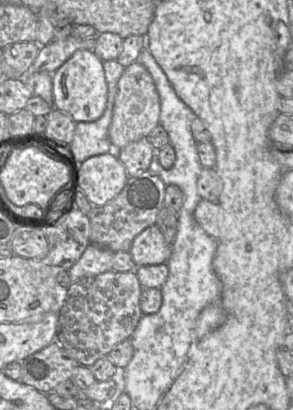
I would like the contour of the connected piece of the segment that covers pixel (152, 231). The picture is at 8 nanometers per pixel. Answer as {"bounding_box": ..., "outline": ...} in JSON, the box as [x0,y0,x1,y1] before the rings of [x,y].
{"bounding_box":[129,225,172,267],"outline":[[[152,225],[134,238],[129,253],[137,267],[160,265],[170,258],[172,245],[166,242],[158,227]]]}

